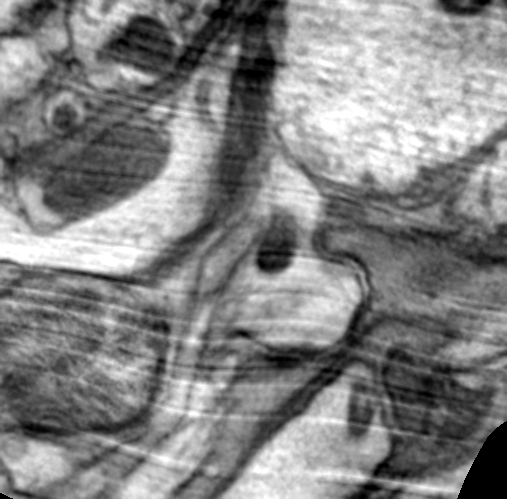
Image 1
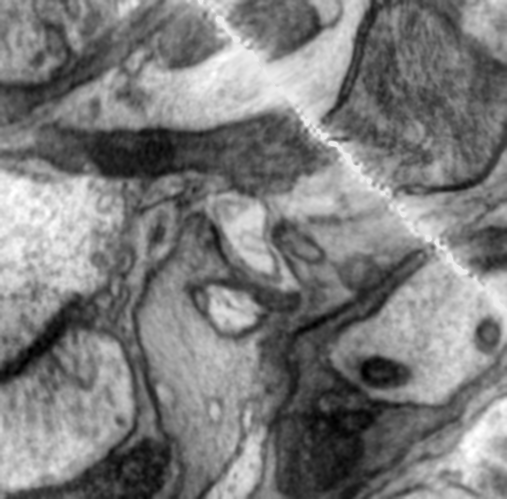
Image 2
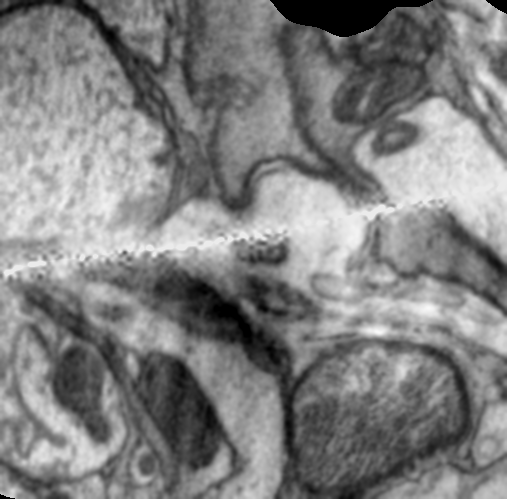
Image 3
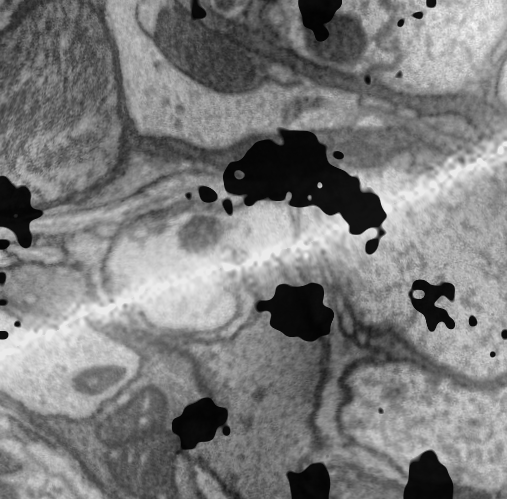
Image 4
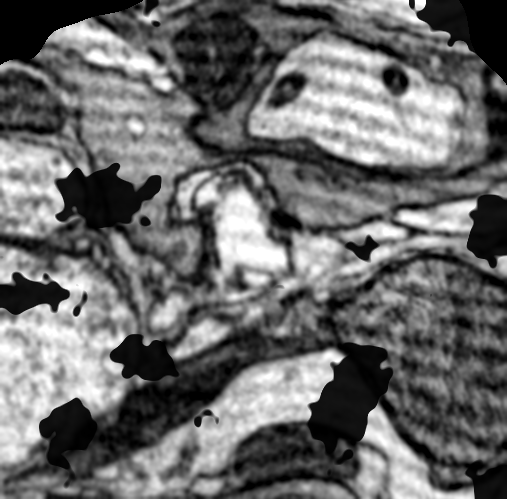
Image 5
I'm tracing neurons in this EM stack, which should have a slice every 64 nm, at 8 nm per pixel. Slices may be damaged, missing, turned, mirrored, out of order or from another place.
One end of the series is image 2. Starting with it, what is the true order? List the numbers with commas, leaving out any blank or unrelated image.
2, 5, 4, 1, 3

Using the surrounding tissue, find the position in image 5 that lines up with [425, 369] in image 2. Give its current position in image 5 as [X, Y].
[326, 65]

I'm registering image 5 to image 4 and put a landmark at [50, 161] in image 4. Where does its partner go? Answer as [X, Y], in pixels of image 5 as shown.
[396, 313]

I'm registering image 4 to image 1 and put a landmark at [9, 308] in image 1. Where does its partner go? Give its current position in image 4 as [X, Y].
[66, 11]

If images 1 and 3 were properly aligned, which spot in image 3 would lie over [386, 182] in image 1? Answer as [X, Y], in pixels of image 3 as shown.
[157, 139]

